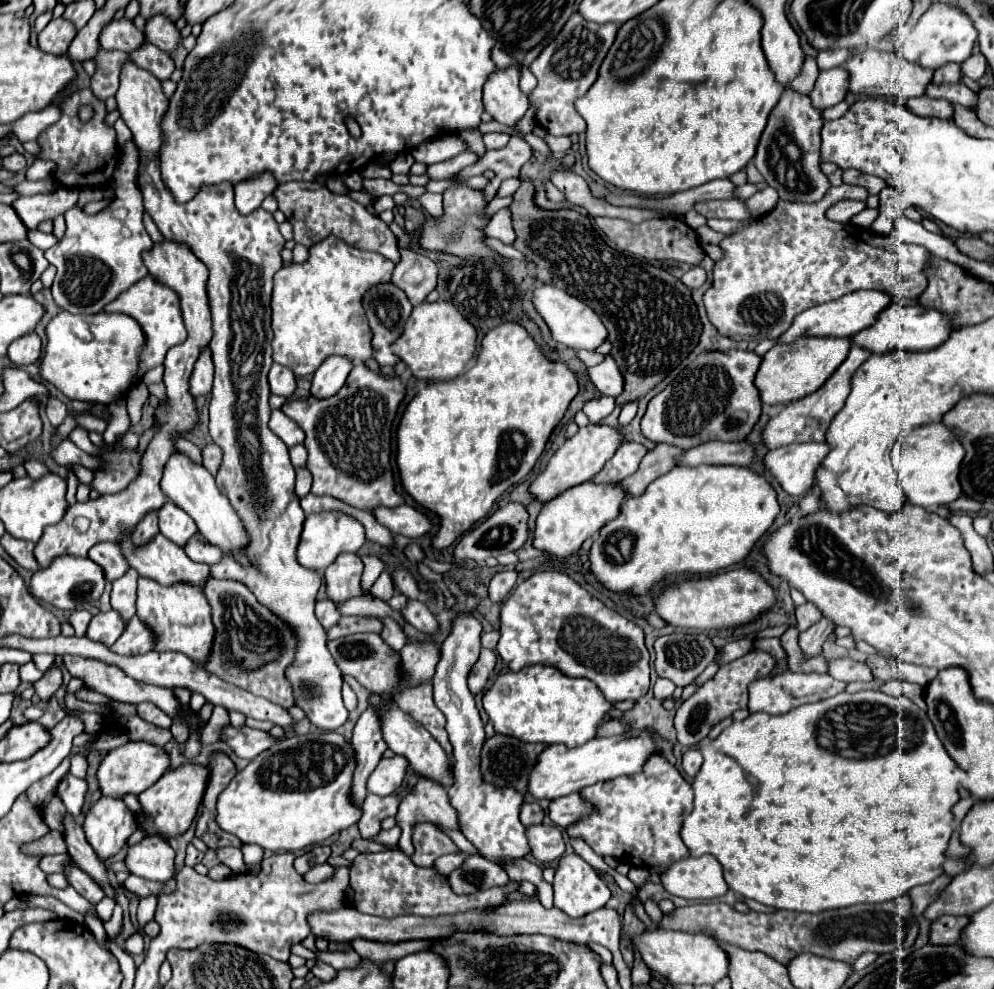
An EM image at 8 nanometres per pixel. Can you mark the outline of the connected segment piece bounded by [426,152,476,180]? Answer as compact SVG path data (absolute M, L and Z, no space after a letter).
M460 152L458 156L450 158L450 160L428 166L426 174L430 176L430 180L446 180L446 178L454 178L462 168L466 168L474 162L476 162L476 156L472 152Z

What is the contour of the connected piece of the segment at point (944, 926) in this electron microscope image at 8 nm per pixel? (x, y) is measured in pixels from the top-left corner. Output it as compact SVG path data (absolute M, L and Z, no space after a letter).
M940 916L932 922L930 944L956 944L962 938L962 932L970 916Z

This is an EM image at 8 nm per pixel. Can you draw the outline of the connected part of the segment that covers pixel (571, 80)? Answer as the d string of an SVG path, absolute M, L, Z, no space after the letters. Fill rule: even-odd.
M578 12L566 22L562 32L552 40L552 44L540 52L540 56L528 66L528 70L536 76L538 86L528 94L530 108L536 110L536 124L546 130L550 136L570 136L582 134L586 124L582 116L578 116L574 108L574 100L582 96L590 84L596 82L598 68L610 50L616 38L616 24L596 24L582 18Z

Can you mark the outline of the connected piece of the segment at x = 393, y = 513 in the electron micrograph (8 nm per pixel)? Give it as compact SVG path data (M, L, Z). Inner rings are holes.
M408 504L396 508L374 508L372 516L392 534L402 534L408 538L420 538L432 528L428 516Z

